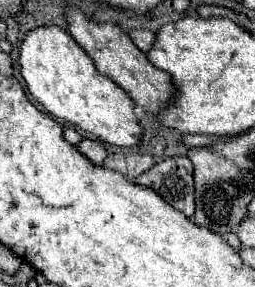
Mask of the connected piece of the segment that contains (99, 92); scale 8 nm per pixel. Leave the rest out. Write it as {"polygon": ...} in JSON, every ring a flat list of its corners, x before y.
{"polygon":[[41,26,31,32,27,32,25,40,21,42,19,50,19,66,21,76,27,82,29,94,55,118,61,118,65,122,75,124,79,130,97,136,101,142,109,142,115,146,135,146,141,140,141,126,133,112,133,100,131,96,121,90,109,76,103,76,95,66,93,60,85,54,85,50,71,38,69,32,65,32,59,26]]}

